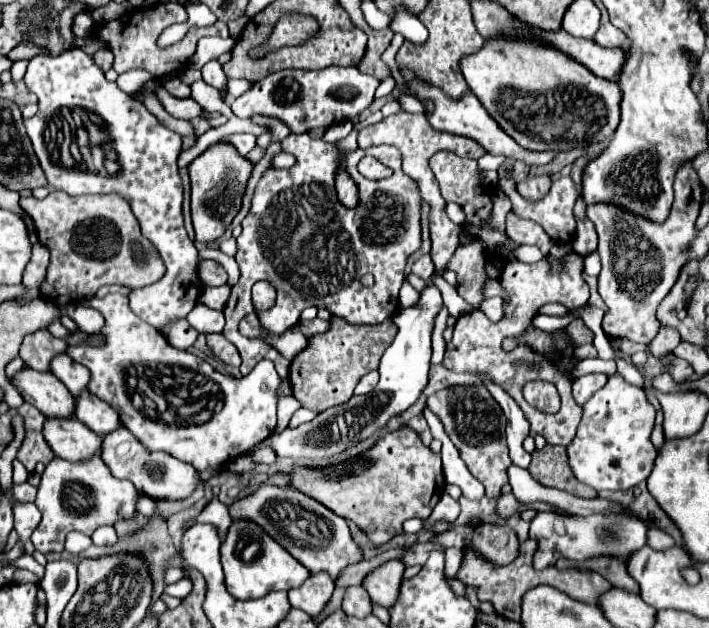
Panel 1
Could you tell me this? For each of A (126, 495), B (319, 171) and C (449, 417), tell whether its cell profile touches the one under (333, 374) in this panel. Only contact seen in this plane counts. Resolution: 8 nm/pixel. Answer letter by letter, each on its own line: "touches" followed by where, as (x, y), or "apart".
A: apart
B: touches (359, 323)
C: apart

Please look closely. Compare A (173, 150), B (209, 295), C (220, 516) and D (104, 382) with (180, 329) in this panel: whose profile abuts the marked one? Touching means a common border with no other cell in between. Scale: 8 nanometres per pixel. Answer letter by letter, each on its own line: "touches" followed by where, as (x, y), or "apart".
A: touches (172, 322)
B: apart
C: apart
D: touches (172, 345)

